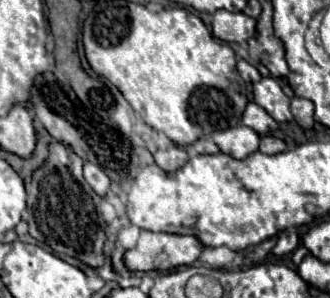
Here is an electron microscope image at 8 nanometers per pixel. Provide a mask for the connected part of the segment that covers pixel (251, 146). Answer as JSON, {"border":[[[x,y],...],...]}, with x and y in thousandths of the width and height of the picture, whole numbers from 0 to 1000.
{"border":[[[742,419],[658,440],[639,453],[639,466],[652,473],[652,487],[664,487],[670,513],[688,513],[712,534],[742,534],[785,500],[785,453]]]}

